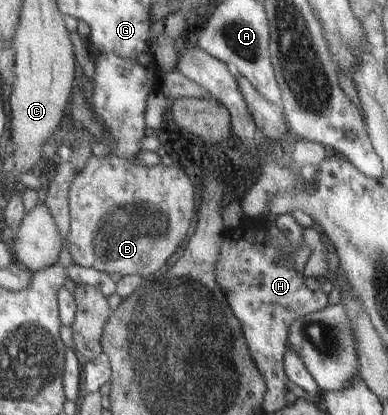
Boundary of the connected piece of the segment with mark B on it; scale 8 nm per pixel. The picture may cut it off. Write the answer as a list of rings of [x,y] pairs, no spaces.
[[[91,155],[85,167],[75,176],[68,195],[70,229],[66,233],[66,249],[75,268],[88,267],[105,273],[146,276],[159,271],[167,259],[187,237],[195,217],[195,187],[177,163],[164,166],[139,165],[138,161],[115,155]]]

